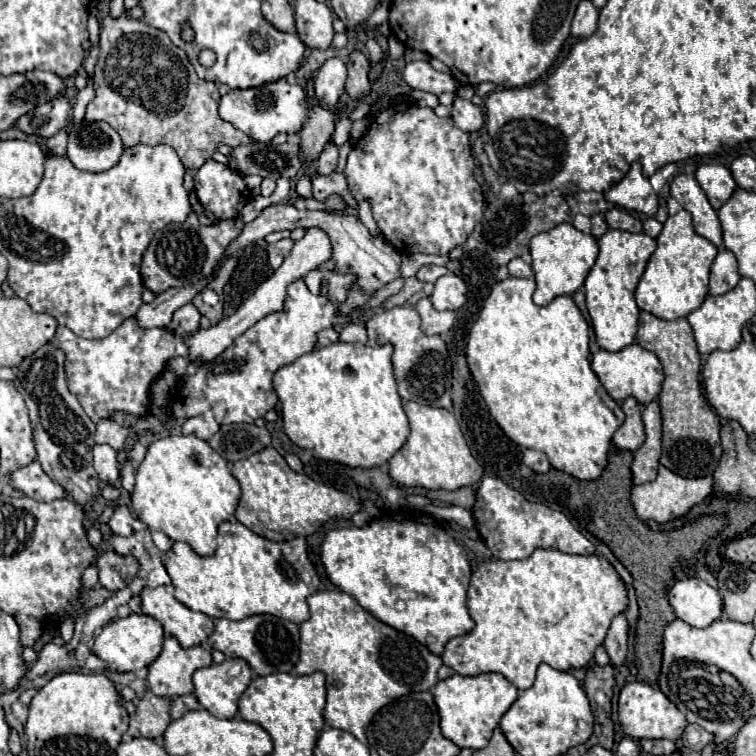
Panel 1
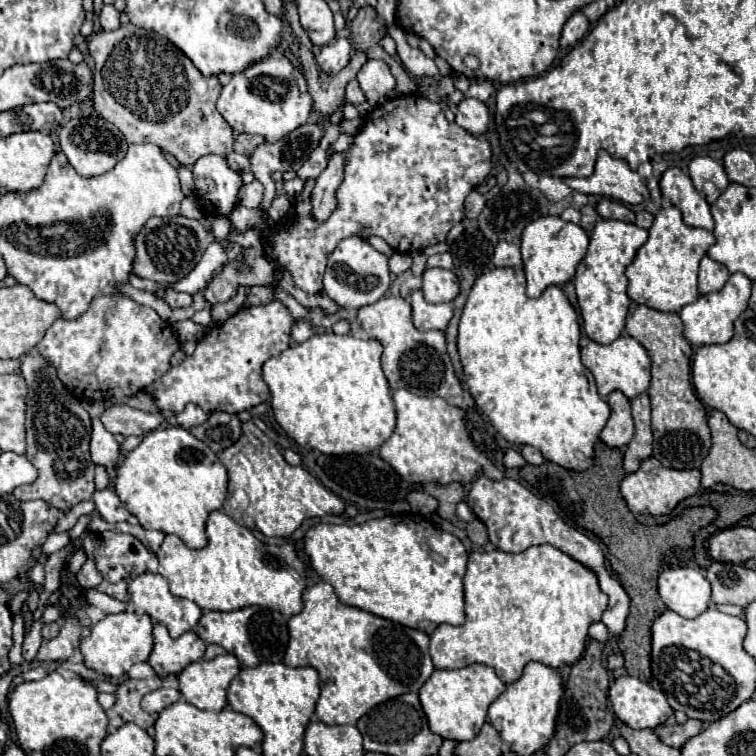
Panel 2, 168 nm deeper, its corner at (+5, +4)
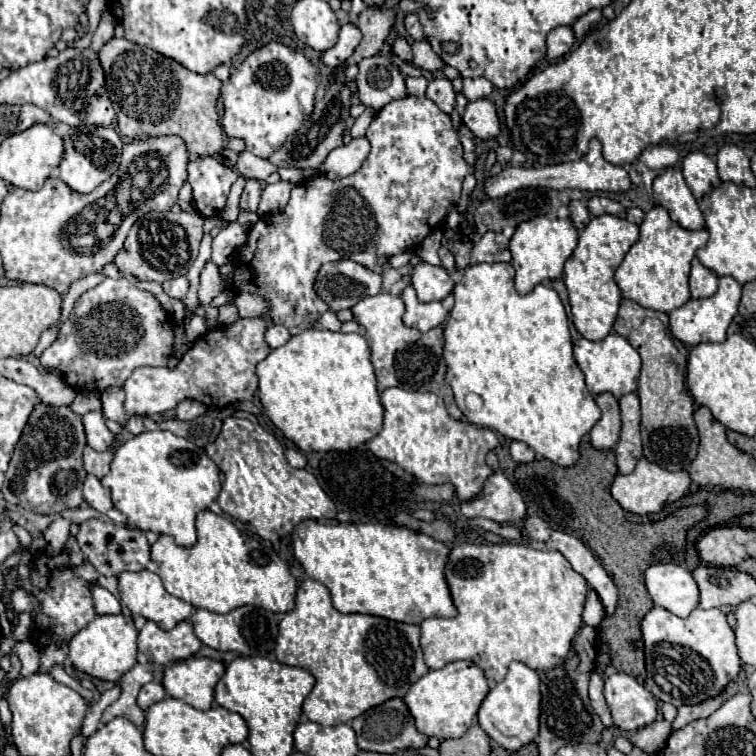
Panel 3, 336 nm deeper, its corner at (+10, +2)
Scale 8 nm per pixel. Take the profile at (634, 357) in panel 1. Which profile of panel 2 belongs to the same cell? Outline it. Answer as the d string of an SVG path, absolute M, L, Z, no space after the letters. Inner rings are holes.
M620 336L618 340L614 340L612 344L606 344L606 346L598 344L598 342L590 342L588 346L582 348L582 362L594 374L598 394L602 398L606 398L614 390L624 392L628 398L636 398L638 394L648 390L650 356L648 356L646 348L638 340L634 340L632 336Z

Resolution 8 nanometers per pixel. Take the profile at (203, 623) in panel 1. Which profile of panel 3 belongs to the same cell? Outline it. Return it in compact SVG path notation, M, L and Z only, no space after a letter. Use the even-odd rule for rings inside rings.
M141 570L141 572L125 572L119 576L119 594L121 594L121 602L133 612L139 614L147 620L153 620L161 630L173 630L179 622L189 620L193 614L193 606L189 602L183 602L177 596L171 596L163 584L161 578L149 570Z

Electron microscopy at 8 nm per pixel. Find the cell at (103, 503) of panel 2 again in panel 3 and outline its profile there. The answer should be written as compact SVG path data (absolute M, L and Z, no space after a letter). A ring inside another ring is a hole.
M87 476L85 478L85 486L83 486L83 496L87 500L87 504L95 510L99 510L101 514L107 514L113 508L111 502L111 490L101 486L101 482L95 476Z

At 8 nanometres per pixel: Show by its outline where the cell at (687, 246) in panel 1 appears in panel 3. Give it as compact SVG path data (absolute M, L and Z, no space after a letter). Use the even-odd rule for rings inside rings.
M655 206L647 212L641 228L641 238L631 246L631 250L625 254L623 262L619 264L619 268L615 270L615 282L623 292L623 298L629 298L633 302L637 302L643 308L651 308L651 310L659 310L659 312L671 312L679 306L683 306L689 298L709 298L717 292L717 284L719 284L719 276L715 272L711 272L709 268L705 268L697 258L695 252L707 244L709 234L707 230L685 230L681 228L677 222L673 222L667 214L667 210L663 206Z

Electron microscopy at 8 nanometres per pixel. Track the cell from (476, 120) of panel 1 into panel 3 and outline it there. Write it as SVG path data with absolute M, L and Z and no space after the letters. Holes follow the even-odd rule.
M481 98L481 100L475 100L475 102L467 104L465 114L463 114L463 124L479 140L495 138L499 134L499 130L501 130L495 106L487 98Z

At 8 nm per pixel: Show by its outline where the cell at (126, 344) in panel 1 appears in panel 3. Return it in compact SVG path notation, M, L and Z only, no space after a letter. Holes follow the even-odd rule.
M107 278L93 290L81 294L67 322L61 326L57 340L39 356L45 370L57 370L75 392L103 392L109 386L123 386L139 366L167 366L173 352L173 330L167 312L151 292L139 290L131 280Z

